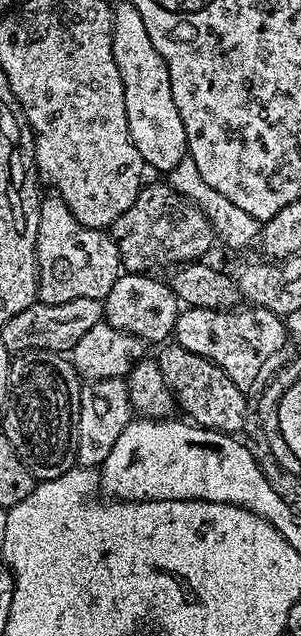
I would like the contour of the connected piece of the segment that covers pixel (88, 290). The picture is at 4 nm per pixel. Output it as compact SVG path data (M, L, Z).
M57 192L41 199L38 208L36 256L38 257L38 301L68 304L68 300L103 300L112 292L118 275L123 273L120 252L106 230L88 228L72 216L68 204Z

